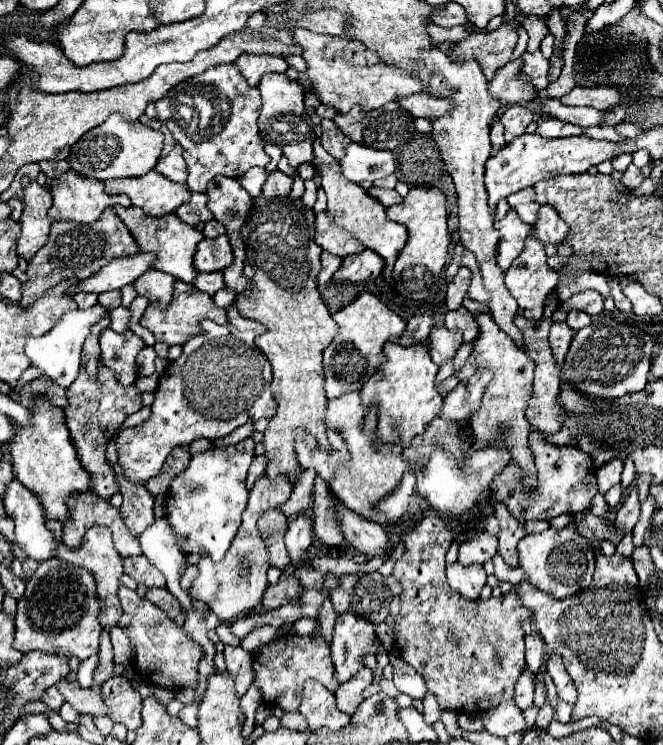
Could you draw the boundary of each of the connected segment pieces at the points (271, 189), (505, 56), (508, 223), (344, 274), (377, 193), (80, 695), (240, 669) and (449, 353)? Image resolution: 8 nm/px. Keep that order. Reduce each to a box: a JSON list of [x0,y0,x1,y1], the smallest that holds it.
[[263,170,291,198],[449,22,519,82],[495,210,531,270],[335,250,383,282],[367,188,403,206],[57,678,109,716],[225,646,253,696],[427,324,463,364]]

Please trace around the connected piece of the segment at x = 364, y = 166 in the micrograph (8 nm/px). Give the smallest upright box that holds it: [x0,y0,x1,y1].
[341,142,395,182]

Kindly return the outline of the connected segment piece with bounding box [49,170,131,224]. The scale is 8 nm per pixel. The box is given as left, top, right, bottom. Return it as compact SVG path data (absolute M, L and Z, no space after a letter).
M67 170L53 184L53 206L49 208L49 218L55 222L79 222L93 224L101 218L103 210L113 204L131 204L125 194L109 196L103 190L103 182L95 182Z

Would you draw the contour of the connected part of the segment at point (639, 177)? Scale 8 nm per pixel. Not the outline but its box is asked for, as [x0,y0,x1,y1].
[621,164,643,190]

